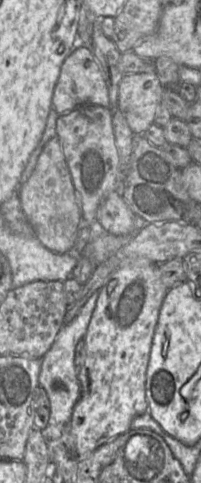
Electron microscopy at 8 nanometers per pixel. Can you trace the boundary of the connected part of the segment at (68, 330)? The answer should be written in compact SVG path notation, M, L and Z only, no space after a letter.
M95 292L82 306L76 317L62 327L52 346L41 360L39 386L46 391L50 401L50 425L70 424L74 406L80 396L78 369L75 364L75 349L87 332L98 296L99 292Z

